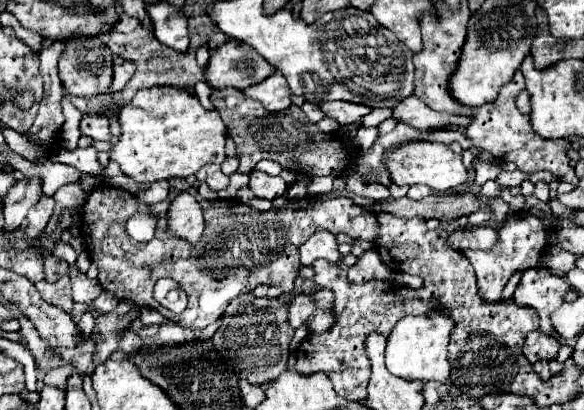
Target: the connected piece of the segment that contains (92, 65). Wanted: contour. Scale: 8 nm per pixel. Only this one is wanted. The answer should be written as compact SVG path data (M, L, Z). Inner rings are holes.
M75 38L67 44L67 52L63 52L63 60L59 60L59 78L67 94L93 98L109 92L113 82L113 56L111 50L97 38Z

